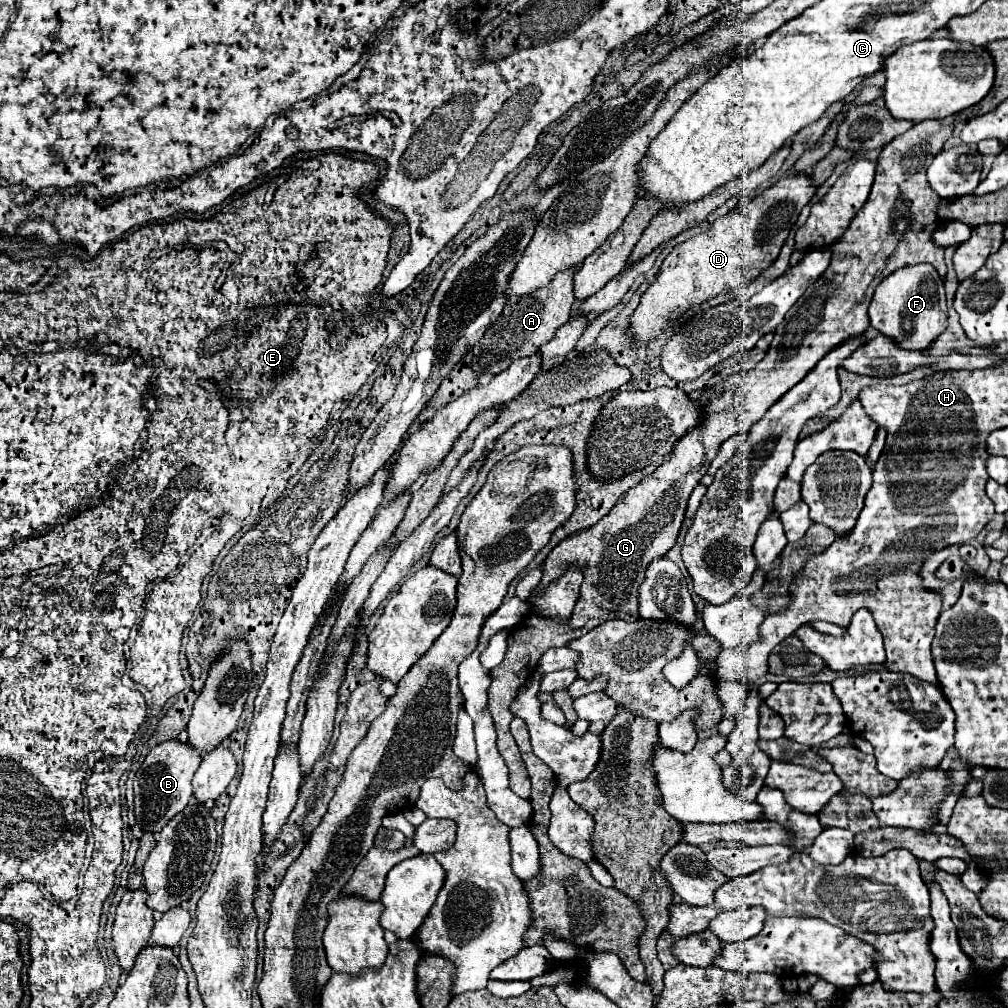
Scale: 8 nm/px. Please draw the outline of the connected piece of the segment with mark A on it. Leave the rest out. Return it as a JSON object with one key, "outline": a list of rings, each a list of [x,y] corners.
{"outline":[[[579,267],[575,269],[563,269],[563,273],[557,273],[553,277],[553,281],[549,281],[543,289],[535,289],[535,293],[529,293],[527,297],[519,297],[519,301],[511,301],[507,303],[503,315],[485,331],[483,339],[479,343],[475,343],[473,347],[473,369],[477,373],[489,373],[489,375],[497,375],[501,371],[505,371],[515,359],[521,357],[529,357],[533,353],[537,353],[537,349],[551,341],[551,337],[555,337],[555,331],[565,325],[571,319],[571,307],[577,301],[573,295],[573,275],[579,271]]]}

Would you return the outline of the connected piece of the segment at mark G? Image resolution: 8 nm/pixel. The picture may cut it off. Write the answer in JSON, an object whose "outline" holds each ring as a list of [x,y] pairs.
{"outline":[[[953,119],[927,121],[927,127],[919,123],[915,129],[883,147],[867,205],[863,205],[847,233],[833,245],[831,265],[825,275],[809,287],[809,293],[799,299],[799,303],[787,313],[785,323],[777,327],[767,357],[749,371],[743,381],[731,375],[719,385],[709,387],[699,397],[705,413],[703,425],[677,441],[669,461],[665,461],[655,473],[647,475],[643,483],[633,487],[597,525],[567,537],[547,555],[543,579],[539,583],[541,589],[563,575],[569,565],[579,565],[585,575],[573,615],[565,625],[549,617],[527,615],[507,637],[507,651],[501,665],[489,671],[491,687],[487,691],[487,709],[497,731],[499,755],[503,755],[509,767],[509,789],[519,797],[529,799],[531,785],[521,753],[509,733],[509,723],[513,719],[509,705],[515,701],[519,687],[533,675],[539,657],[551,647],[563,647],[571,639],[585,635],[603,621],[639,619],[639,585],[645,581],[647,565],[655,557],[667,555],[675,545],[687,509],[687,499],[705,475],[709,463],[715,459],[721,443],[735,433],[749,431],[751,425],[755,425],[767,409],[775,405],[775,401],[795,387],[835,345],[863,335],[869,329],[867,307],[875,287],[885,277],[901,267],[917,263],[931,263],[941,277],[947,275],[943,249],[931,241],[931,233],[939,227],[939,219],[935,217],[939,195],[931,185],[927,185],[927,159],[933,159],[943,149],[953,127]]]}

